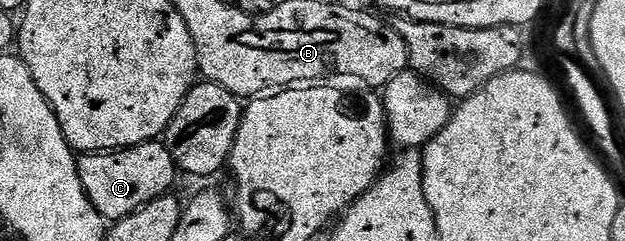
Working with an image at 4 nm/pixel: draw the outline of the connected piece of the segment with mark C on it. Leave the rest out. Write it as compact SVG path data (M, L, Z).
M159 140L135 145L133 149L118 149L106 153L85 153L76 162L82 187L104 217L105 222L115 223L137 213L143 205L165 196L178 178L178 170L167 144Z

